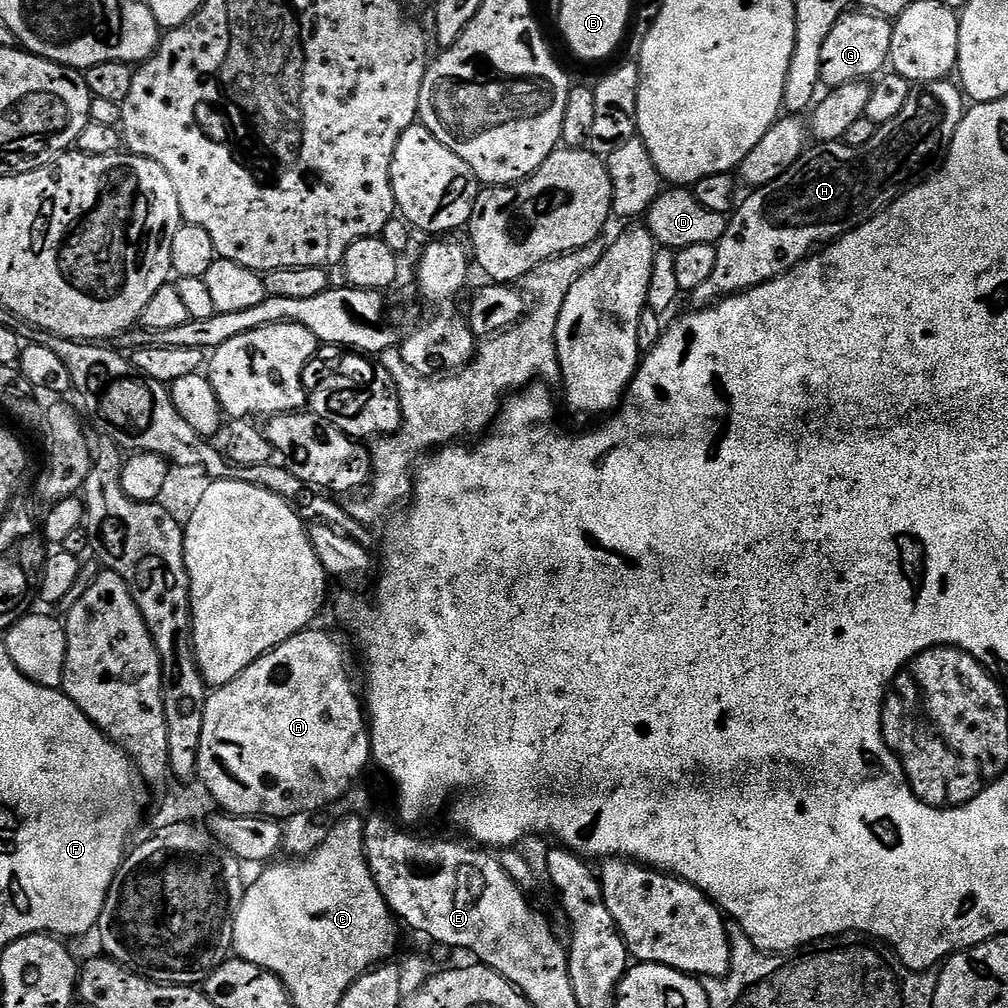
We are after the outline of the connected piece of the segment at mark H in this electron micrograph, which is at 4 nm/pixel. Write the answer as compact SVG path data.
M947 79L939 80L938 82L930 82L929 84L921 84L913 87L910 98L906 98L906 106L902 106L902 110L898 113L898 118L879 125L874 134L874 138L870 138L870 142L866 142L866 146L851 148L842 142L824 142L816 146L820 148L809 147L804 155L801 156L800 160L794 162L794 166L790 166L790 170L786 170L786 174L782 174L782 178L778 178L774 182L770 182L761 188L749 191L747 193L748 197L746 197L741 204L739 201L738 207L731 213L726 234L720 239L719 244L716 245L716 249L718 250L718 266L714 266L713 272L710 273L710 279L707 280L704 285L698 286L698 290L694 290L690 294L690 300L696 303L693 305L711 306L715 304L717 300L722 300L726 296L731 296L738 292L745 292L748 288L770 282L774 278L778 278L782 273L790 271L791 268L799 264L801 260L807 260L810 253L817 246L827 246L831 244L833 240L838 239L840 236L845 236L850 230L862 226L867 220L877 216L884 208L889 208L902 193L907 192L910 188L915 188L916 185L931 176L932 173L937 171L940 165L943 164L944 159L948 157L948 151L952 145L954 134L958 130L958 122L962 122L965 111L966 97L959 83Z

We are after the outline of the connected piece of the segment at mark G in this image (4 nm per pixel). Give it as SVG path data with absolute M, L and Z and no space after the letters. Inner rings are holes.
M863 10L845 12L834 26L834 30L830 30L830 38L822 42L821 85L825 89L837 88L846 86L846 82L875 77L888 64L892 26L891 19L870 12Z

